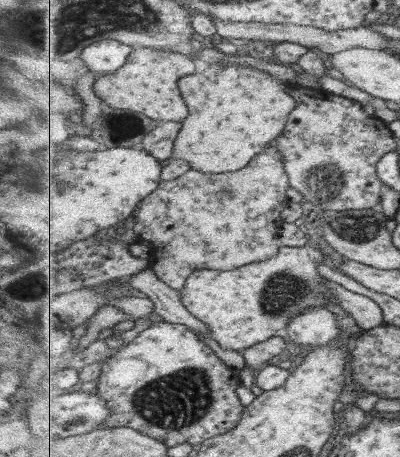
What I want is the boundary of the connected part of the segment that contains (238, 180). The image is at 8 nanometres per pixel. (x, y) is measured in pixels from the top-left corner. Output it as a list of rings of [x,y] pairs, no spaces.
[[[267,148],[263,154],[259,154],[259,158],[255,158],[255,162],[251,162],[251,166],[239,170],[239,172],[233,172],[233,174],[203,174],[203,172],[187,172],[183,174],[181,178],[177,180],[162,180],[159,188],[154,190],[139,207],[139,212],[136,215],[136,223],[133,226],[133,231],[140,240],[151,242],[153,253],[151,254],[151,267],[158,274],[158,277],[163,279],[163,282],[168,286],[171,286],[174,290],[179,292],[186,286],[186,280],[196,271],[203,269],[211,270],[235,270],[245,266],[245,264],[251,264],[251,262],[263,262],[277,256],[280,251],[280,247],[284,244],[279,242],[279,228],[285,224],[282,212],[290,205],[291,202],[291,177],[287,174],[285,158],[275,148]]]

